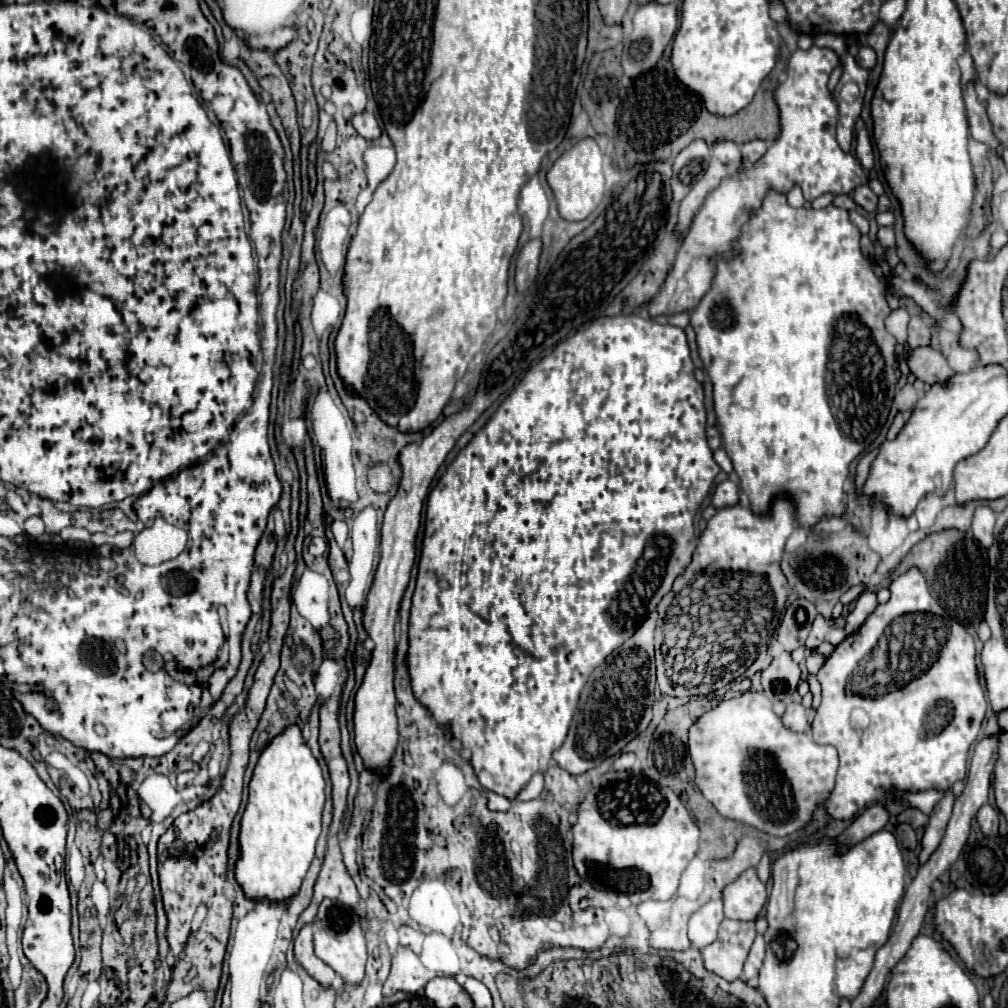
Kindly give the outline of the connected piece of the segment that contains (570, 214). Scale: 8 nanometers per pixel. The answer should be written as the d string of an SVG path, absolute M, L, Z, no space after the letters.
M585 138L585 140L577 142L571 150L561 154L555 160L555 164L551 166L551 170L547 172L547 182L555 194L561 218L565 218L569 222L585 220L599 206L599 202L603 200L603 192L605 192L603 154L601 154L597 142L591 138Z

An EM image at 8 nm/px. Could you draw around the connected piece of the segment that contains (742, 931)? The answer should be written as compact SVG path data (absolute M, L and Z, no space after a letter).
M725 920L721 924L719 938L701 950L705 968L727 982L739 980L753 938L755 938L753 922Z

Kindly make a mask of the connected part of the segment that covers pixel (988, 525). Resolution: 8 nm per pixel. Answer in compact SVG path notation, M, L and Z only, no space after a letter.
M979 504L973 514L971 532L985 548L993 544L993 526L995 526L995 510L987 504Z

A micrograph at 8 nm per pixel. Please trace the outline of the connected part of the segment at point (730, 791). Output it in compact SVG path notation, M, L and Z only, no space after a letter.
M745 692L731 700L723 700L719 706L705 712L689 728L689 756L695 766L697 788L721 816L755 826L773 836L787 836L811 820L815 806L825 802L833 790L839 766L833 746L819 746L807 732L789 730L781 722L781 716L773 712L773 702L759 692Z

